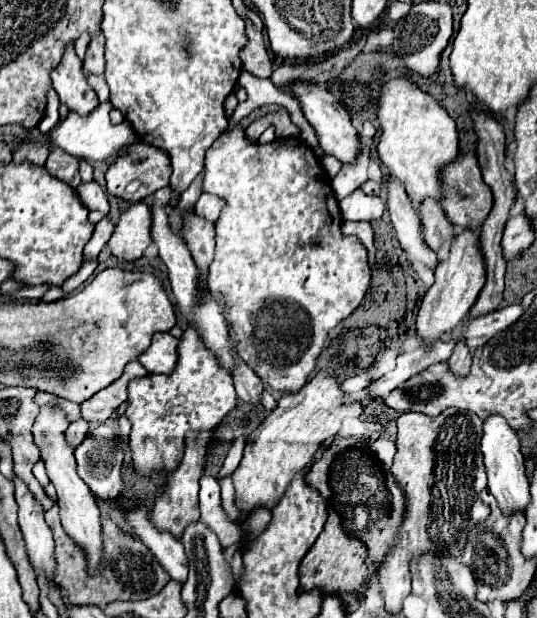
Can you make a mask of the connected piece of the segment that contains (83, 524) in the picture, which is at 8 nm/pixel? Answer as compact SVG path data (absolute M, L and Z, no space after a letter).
M50 406L40 408L40 416L36 418L36 424L32 428L36 444L42 450L42 458L46 462L46 472L50 482L54 484L58 492L56 504L60 506L60 520L64 532L78 544L78 548L84 550L84 556L88 560L88 572L96 572L102 564L104 556L104 544L102 544L102 524L100 524L100 510L96 504L94 494L90 488L84 484L84 480L76 472L76 460L74 460L74 450L66 444L64 432L68 428L68 420L64 418L62 412L54 412Z

